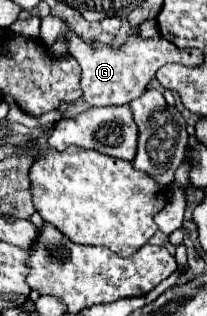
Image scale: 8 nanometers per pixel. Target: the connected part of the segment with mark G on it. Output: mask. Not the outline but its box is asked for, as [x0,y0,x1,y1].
[41,16,191,106]

